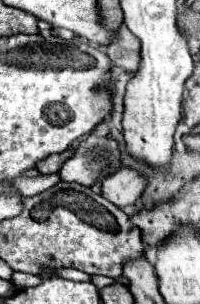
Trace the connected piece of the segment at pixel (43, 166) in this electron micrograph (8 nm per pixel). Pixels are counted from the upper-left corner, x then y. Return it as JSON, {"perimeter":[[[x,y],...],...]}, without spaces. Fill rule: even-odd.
{"perimeter":[[[68,149],[66,153],[58,153],[58,155],[50,155],[50,157],[46,157],[46,159],[42,159],[42,161],[38,161],[38,165],[36,165],[36,169],[42,173],[42,175],[50,175],[50,173],[58,173],[58,169],[60,169],[60,165],[66,161],[66,157],[70,157],[70,153],[72,153],[72,149]]]}

